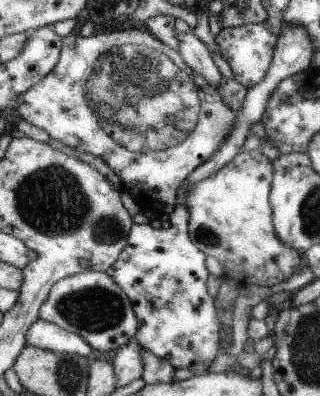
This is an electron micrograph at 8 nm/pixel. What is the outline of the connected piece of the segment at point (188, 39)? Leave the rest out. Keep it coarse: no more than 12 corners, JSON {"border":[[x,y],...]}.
{"border":[[191,28],[176,33],[184,68],[218,89],[223,76]]}

